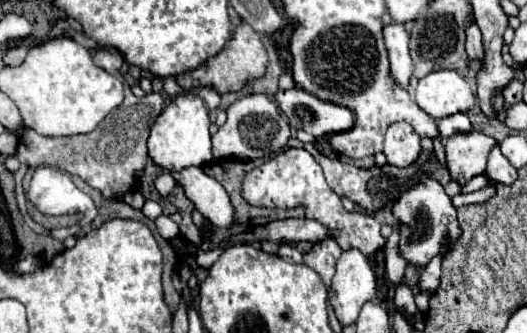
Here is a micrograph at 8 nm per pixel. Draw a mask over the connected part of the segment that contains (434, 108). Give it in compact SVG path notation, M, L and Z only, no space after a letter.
M438 70L418 80L416 102L426 114L438 120L456 112L468 112L476 98L458 72Z

